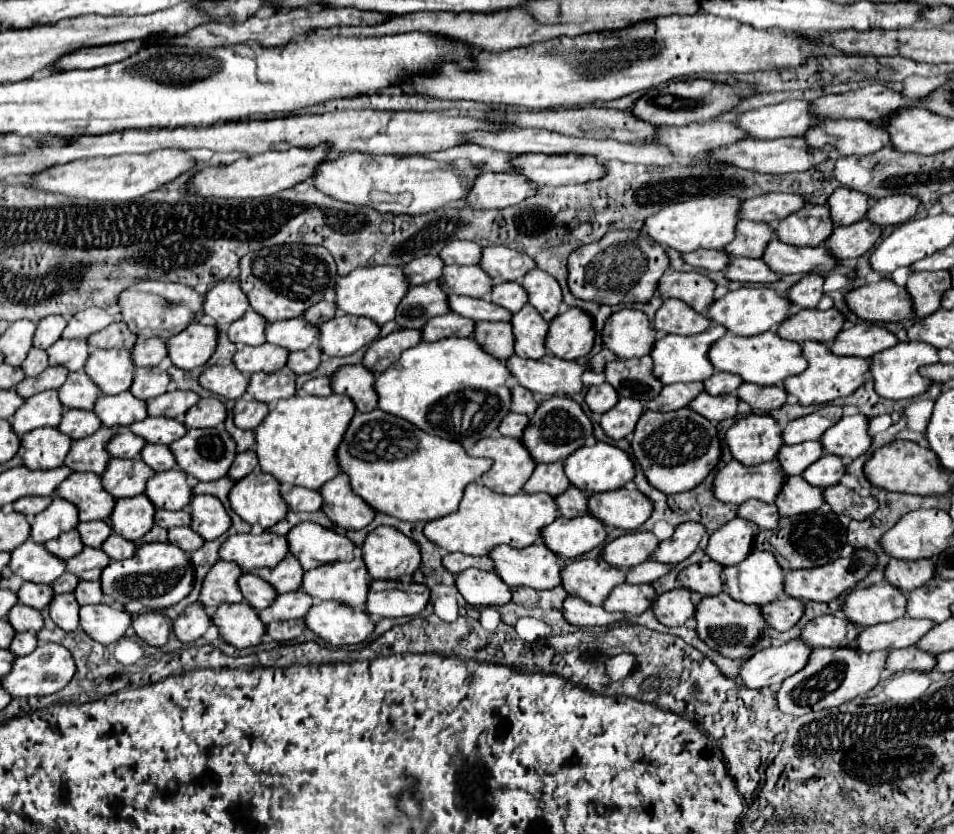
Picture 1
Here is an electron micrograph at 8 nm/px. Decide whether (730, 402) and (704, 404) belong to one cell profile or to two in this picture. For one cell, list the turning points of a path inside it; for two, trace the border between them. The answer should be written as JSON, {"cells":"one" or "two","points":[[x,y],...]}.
{"cells":"one","points":[[715,405]]}

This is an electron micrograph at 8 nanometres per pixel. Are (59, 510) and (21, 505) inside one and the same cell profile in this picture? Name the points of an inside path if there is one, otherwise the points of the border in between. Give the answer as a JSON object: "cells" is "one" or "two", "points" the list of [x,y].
{"cells":"two","points":[[30,521],[36,515],[38,515],[38,513],[42,513],[44,509],[47,509],[50,506],[50,503],[52,503],[53,501],[53,496]]}

